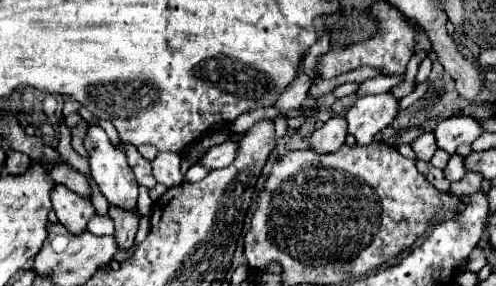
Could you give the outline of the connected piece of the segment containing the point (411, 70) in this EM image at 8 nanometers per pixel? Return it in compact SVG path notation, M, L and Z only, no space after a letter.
M418 50L411 58L407 64L405 78L407 80L405 83L414 82L415 76L417 74L418 68L422 60L428 55L428 52L425 50Z

